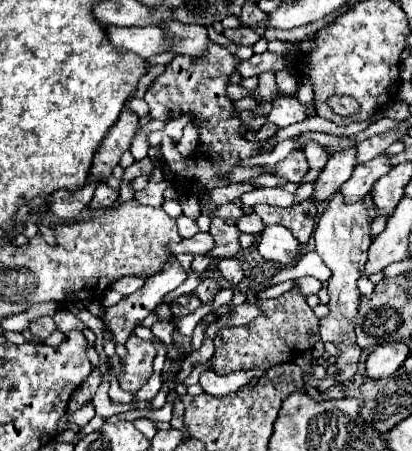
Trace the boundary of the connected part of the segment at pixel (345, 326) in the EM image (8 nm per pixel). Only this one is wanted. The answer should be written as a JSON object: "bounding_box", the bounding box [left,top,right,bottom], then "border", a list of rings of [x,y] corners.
{"bounding_box":[313,192,371,380],"border":[[[337,192],[331,202],[327,204],[327,208],[323,210],[319,224],[313,232],[315,238],[315,252],[323,258],[323,262],[331,268],[331,278],[327,280],[327,292],[329,292],[329,314],[323,316],[319,320],[319,336],[321,342],[331,342],[339,348],[339,356],[337,356],[337,376],[343,380],[343,374],[347,374],[345,378],[351,378],[357,370],[357,360],[361,354],[361,348],[355,344],[355,332],[353,332],[353,318],[357,314],[357,306],[359,306],[359,290],[357,290],[357,280],[361,278],[361,268],[367,262],[367,250],[371,244],[369,238],[369,218],[367,218],[367,208],[363,202],[355,202],[355,204],[345,204],[341,192]]]}

